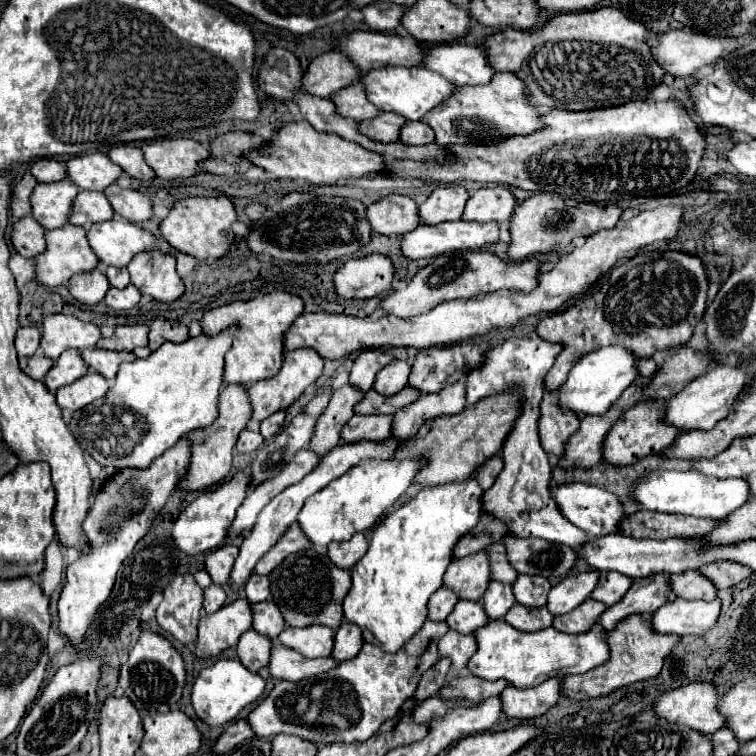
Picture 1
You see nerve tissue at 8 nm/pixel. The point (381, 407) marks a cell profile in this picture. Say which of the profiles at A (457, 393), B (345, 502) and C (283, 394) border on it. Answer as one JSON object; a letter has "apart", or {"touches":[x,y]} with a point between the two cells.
{"A":{"touches":[408,404]},"B":"apart","C":"apart"}

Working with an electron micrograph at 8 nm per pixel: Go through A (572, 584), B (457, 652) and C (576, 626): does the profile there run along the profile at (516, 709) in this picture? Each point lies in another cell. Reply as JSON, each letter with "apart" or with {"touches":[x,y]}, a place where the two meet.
{"A":"apart","B":"apart","C":"apart"}

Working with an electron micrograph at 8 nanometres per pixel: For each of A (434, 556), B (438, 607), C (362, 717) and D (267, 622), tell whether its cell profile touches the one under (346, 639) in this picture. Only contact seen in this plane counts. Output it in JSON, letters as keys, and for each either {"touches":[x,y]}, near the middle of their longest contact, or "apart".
{"A":{"touches":[358,627]},"B":"apart","C":{"touches":[353,657]},"D":"apart"}

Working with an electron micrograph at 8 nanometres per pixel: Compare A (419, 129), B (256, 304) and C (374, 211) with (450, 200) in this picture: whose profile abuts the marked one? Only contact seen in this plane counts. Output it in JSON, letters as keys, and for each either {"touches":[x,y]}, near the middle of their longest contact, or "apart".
{"A":"apart","B":"apart","C":{"touches":[419,214]}}

